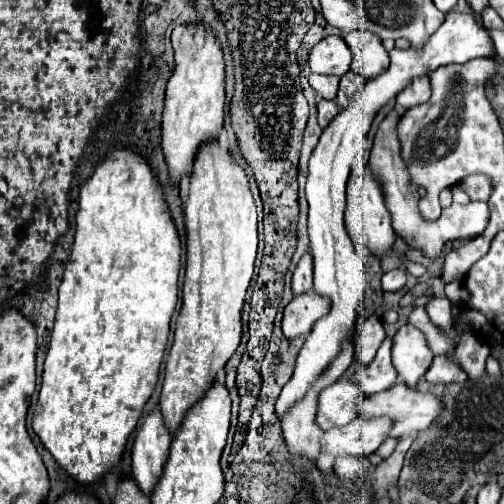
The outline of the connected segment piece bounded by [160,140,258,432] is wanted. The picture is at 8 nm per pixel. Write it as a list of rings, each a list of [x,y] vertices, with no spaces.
[[[204,142],[194,158],[194,168],[190,172],[190,190],[186,198],[186,276],[184,276],[184,296],[182,308],[176,318],[174,342],[166,358],[164,386],[160,394],[160,410],[170,432],[178,430],[184,410],[190,410],[194,402],[208,390],[210,382],[218,376],[218,370],[226,366],[230,356],[236,352],[242,336],[242,304],[246,290],[252,280],[256,248],[258,248],[258,218],[256,204],[250,192],[250,182],[246,170],[238,166],[220,142]]]

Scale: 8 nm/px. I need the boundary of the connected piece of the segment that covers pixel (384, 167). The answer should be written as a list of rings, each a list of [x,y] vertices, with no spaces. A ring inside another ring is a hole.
[[[392,108],[388,112],[388,116],[382,120],[382,124],[378,126],[378,132],[374,136],[374,146],[370,152],[370,160],[368,160],[368,168],[372,170],[374,178],[382,186],[386,208],[392,214],[394,232],[400,234],[410,248],[420,250],[426,258],[438,258],[448,240],[470,240],[486,228],[488,206],[484,202],[470,202],[466,205],[452,204],[450,208],[442,210],[438,220],[426,222],[418,208],[418,199],[425,195],[425,190],[410,188],[410,174],[406,168],[406,162],[400,156],[400,140],[398,140],[398,132],[396,132],[398,120],[400,120],[400,114],[396,108]]]

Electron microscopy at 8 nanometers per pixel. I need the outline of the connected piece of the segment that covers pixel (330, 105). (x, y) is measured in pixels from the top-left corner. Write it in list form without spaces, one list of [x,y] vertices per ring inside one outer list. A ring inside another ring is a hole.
[[[320,100],[318,102],[318,124],[320,124],[320,128],[326,128],[338,112],[340,112],[340,108],[334,100]]]

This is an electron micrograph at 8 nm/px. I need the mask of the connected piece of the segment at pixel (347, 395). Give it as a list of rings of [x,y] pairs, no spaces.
[[[344,376],[336,380],[334,384],[326,386],[318,394],[318,412],[316,412],[316,424],[322,430],[330,430],[334,426],[344,426],[350,422],[360,408],[360,402],[364,398],[362,386]]]

